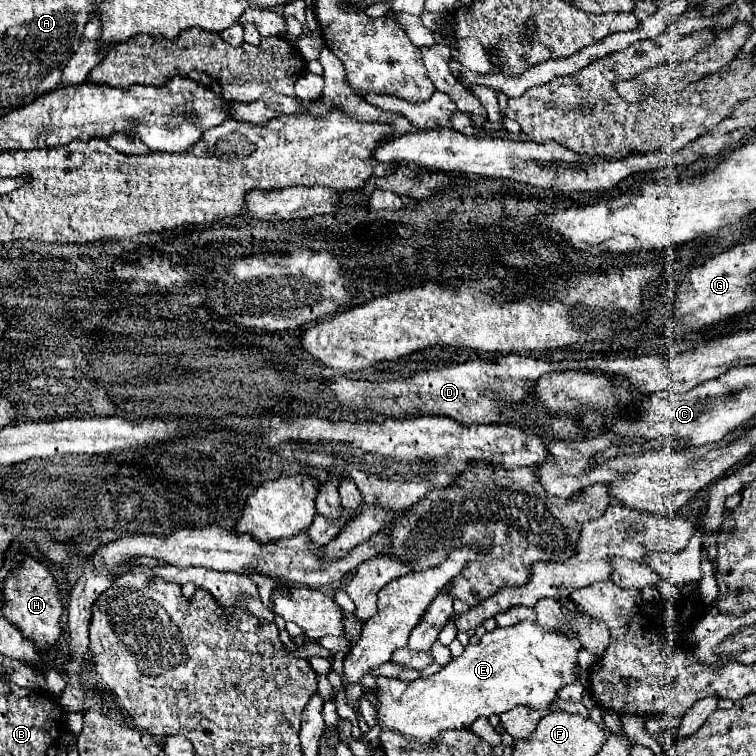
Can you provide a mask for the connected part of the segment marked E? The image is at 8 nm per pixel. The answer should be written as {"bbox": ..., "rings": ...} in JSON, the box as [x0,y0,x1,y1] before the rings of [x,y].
{"bbox":[375,620,583,746],"rings":[[[529,620],[509,628],[495,628],[487,632],[479,644],[469,644],[461,658],[451,660],[431,678],[403,682],[379,676],[379,694],[375,694],[381,702],[377,708],[379,726],[383,730],[397,730],[429,746],[443,730],[469,728],[479,716],[501,716],[515,706],[545,708],[557,698],[563,686],[577,680],[575,670],[579,666],[577,654],[581,648],[583,644],[577,632],[547,632]]]}

